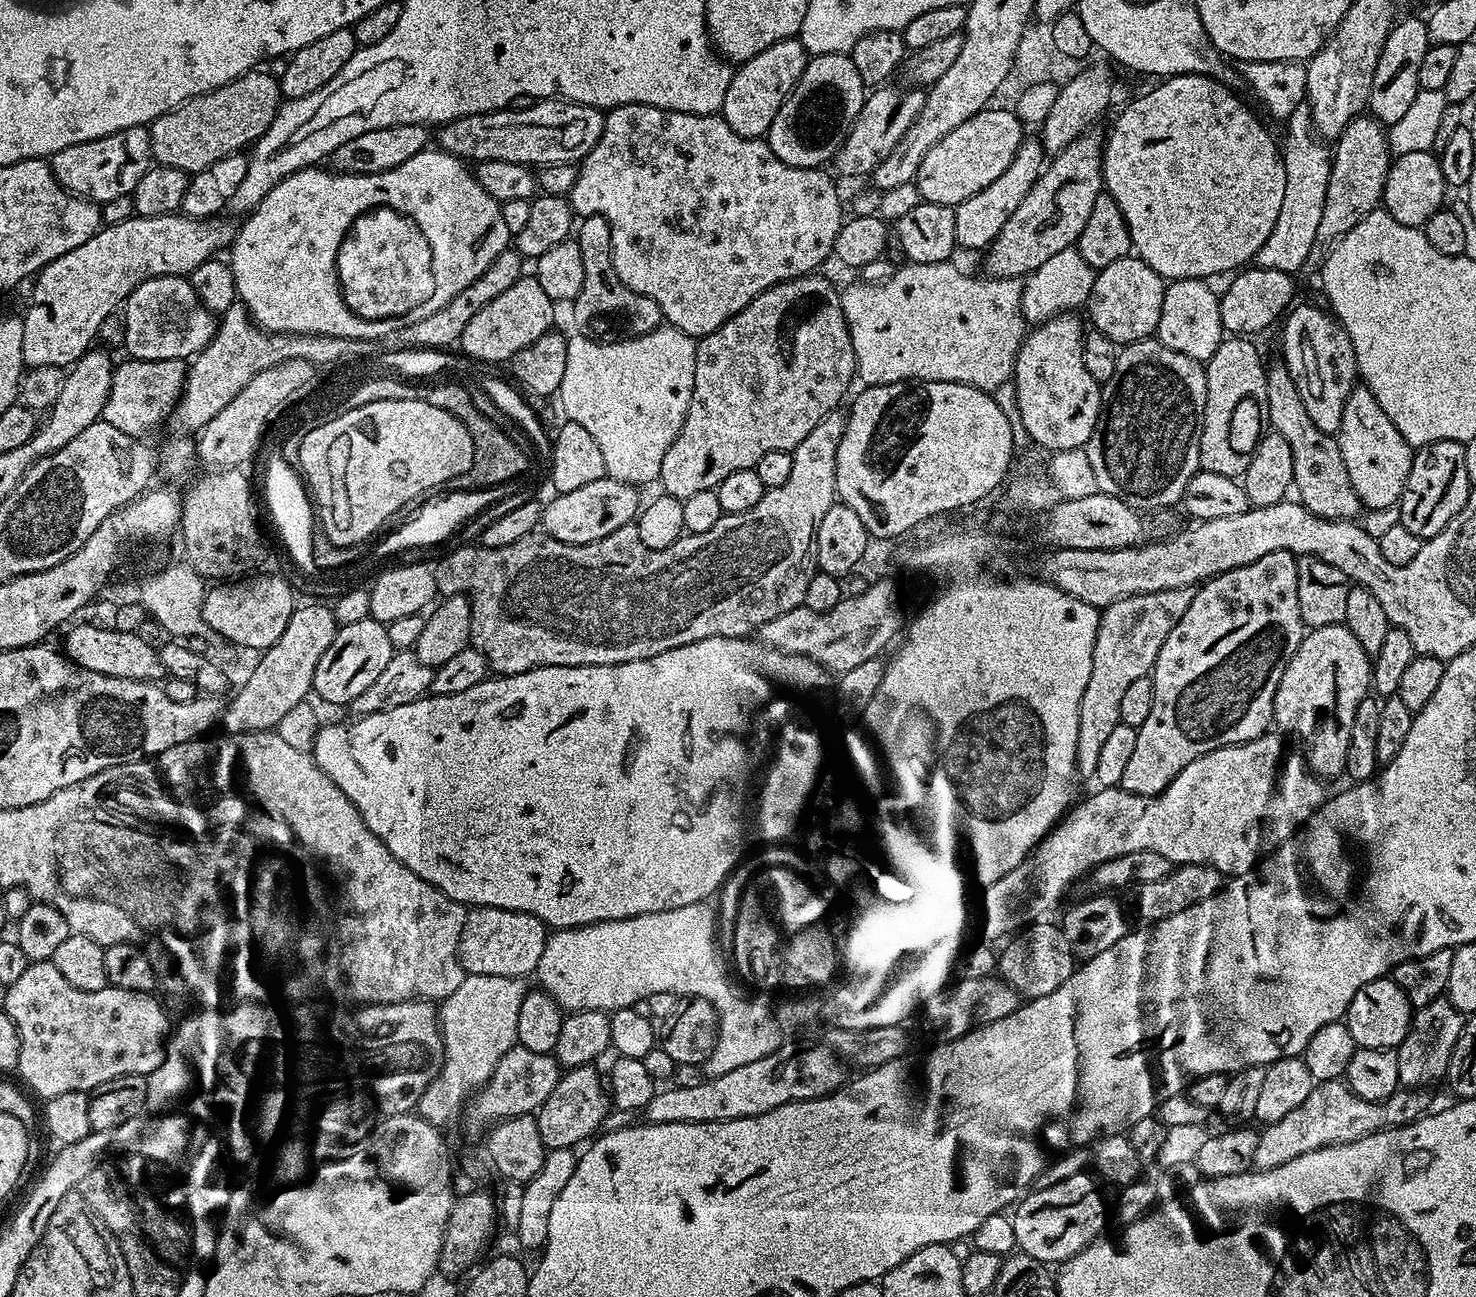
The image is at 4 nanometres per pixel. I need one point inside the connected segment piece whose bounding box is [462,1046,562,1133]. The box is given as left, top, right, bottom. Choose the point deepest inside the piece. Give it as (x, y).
(519, 1086)

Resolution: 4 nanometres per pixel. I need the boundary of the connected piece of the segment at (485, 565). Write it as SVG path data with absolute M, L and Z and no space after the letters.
M837 410L826 414L806 438L802 438L799 446L792 449L794 470L790 470L790 478L777 488L765 491L763 498L750 506L742 514L725 514L721 516L710 530L705 532L690 532L680 537L666 550L650 550L642 546L642 538L638 538L635 523L618 526L614 534L606 534L606 538L598 538L598 542L589 544L567 544L558 542L554 537L537 530L526 534L526 538L518 538L518 542L510 542L510 546L497 548L456 548L440 565L435 565L436 586L444 594L466 594L472 602L472 621L470 622L470 644L477 648L488 660L488 667L493 673L502 676L513 676L529 672L532 668L545 668L546 666L610 666L611 664L625 664L642 658L654 658L654 654L662 654L666 650L674 650L678 646L686 646L690 642L698 642L702 638L715 636L742 636L751 637L770 618L778 618L778 614L786 614L786 610L801 607L806 598L806 586L810 578L818 570L816 566L816 535L818 525L826 510L837 503L836 494L836 451L838 442L842 442L844 433L843 411Z

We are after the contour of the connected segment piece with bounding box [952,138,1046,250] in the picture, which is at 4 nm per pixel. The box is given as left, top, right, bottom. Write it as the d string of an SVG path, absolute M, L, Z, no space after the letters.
M1025 138L1014 154L1014 162L1010 162L1010 166L1006 166L1006 170L1002 170L999 178L994 178L994 182L990 182L990 186L978 190L978 194L955 205L953 212L956 213L952 216L953 238L964 248L987 249L988 245L993 244L998 238L1002 226L1006 226L1006 218L1010 218L1010 214L1014 214L1014 210L1018 210L1022 198L1026 198L1026 194L1030 194L1030 186L1034 186L1034 182L1045 167L1046 153L1041 141L1036 138L1034 140Z

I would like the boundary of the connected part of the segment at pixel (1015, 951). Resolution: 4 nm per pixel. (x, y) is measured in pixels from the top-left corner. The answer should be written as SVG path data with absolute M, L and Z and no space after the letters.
M1036 922L1017 931L1003 945L1004 952L1002 948L998 956L999 975L1021 998L1028 1000L1054 994L1054 990L1058 990L1058 986L1062 986L1062 982L1066 982L1066 978L1070 978L1070 974L1078 967L1076 955L1070 950L1070 942L1066 940L1063 927L1059 923L1044 923L1048 922Z

